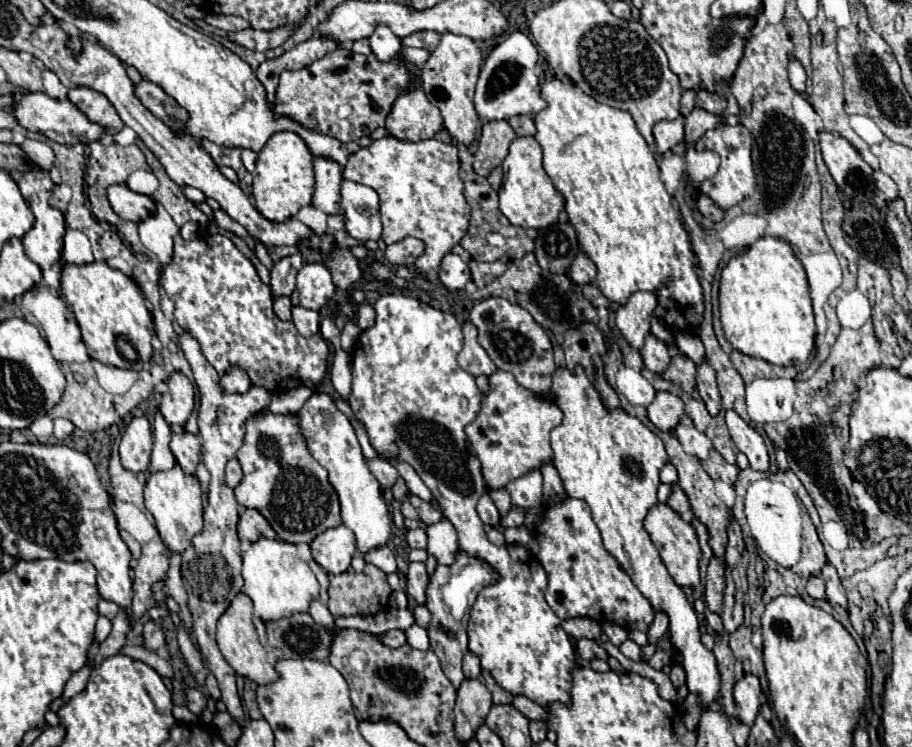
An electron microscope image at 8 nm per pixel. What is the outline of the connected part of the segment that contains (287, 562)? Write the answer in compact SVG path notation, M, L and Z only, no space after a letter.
M259 538L243 552L243 592L253 600L255 616L263 622L273 622L279 618L289 618L297 612L309 612L311 600L319 596L319 584L303 560L297 556L297 548L293 544L285 544L279 540Z

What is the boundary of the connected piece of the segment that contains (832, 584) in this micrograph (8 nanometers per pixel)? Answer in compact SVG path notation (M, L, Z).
M827 564L823 568L823 574L821 576L823 576L825 584L827 584L827 602L831 606L841 606L843 610L847 610L847 594L845 594L845 590L841 586L841 580L837 576L837 570L831 564Z

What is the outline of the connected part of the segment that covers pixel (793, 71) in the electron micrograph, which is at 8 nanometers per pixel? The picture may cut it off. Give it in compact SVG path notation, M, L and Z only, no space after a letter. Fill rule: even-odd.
M789 58L789 80L791 80L791 86L795 90L799 90L799 94L803 98L807 98L807 94L803 92L807 76L805 76L805 70L803 70L803 66L801 66L801 62L797 58Z

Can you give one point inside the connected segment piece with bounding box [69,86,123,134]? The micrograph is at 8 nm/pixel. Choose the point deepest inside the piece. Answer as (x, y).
(97, 108)

